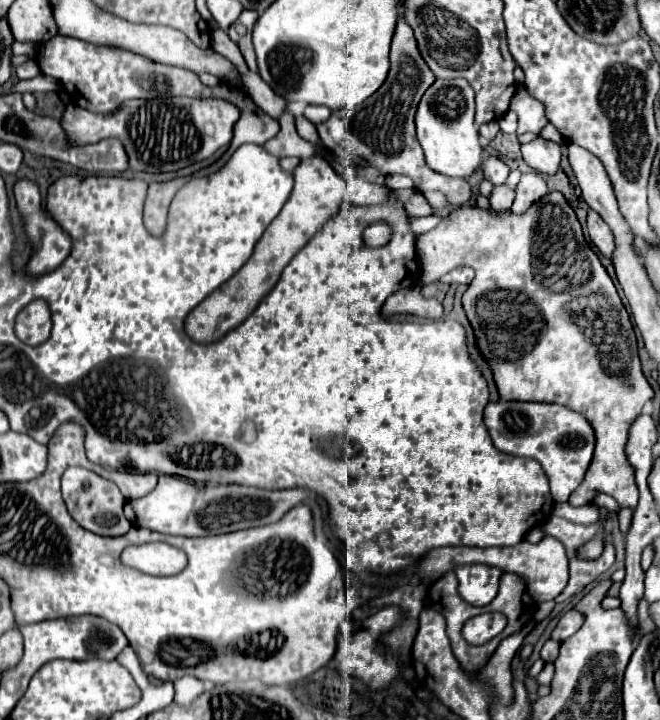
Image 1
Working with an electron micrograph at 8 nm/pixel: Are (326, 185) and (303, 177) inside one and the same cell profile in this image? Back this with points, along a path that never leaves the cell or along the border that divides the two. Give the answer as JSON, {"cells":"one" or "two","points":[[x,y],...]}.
{"cells":"one","points":[[315,185]]}

